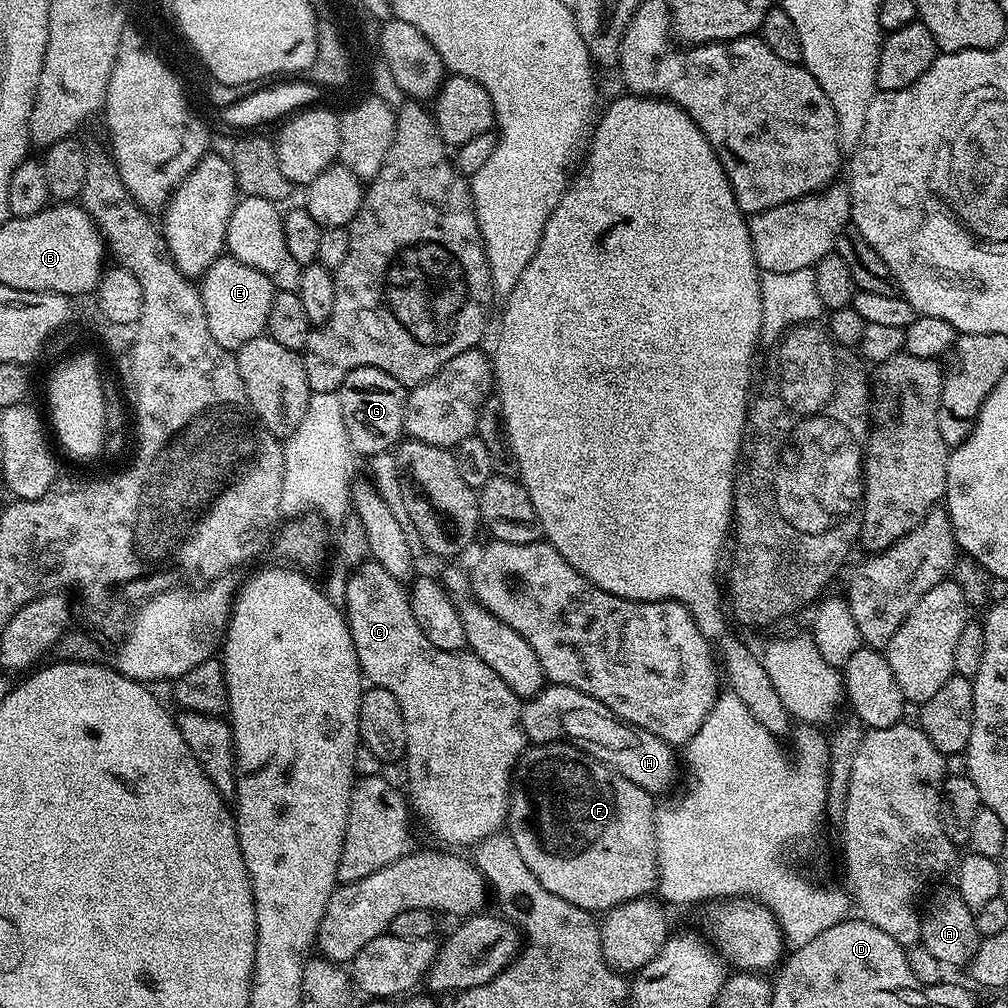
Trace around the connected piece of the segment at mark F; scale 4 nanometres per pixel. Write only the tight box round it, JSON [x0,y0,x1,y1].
[506,744,658,914]

